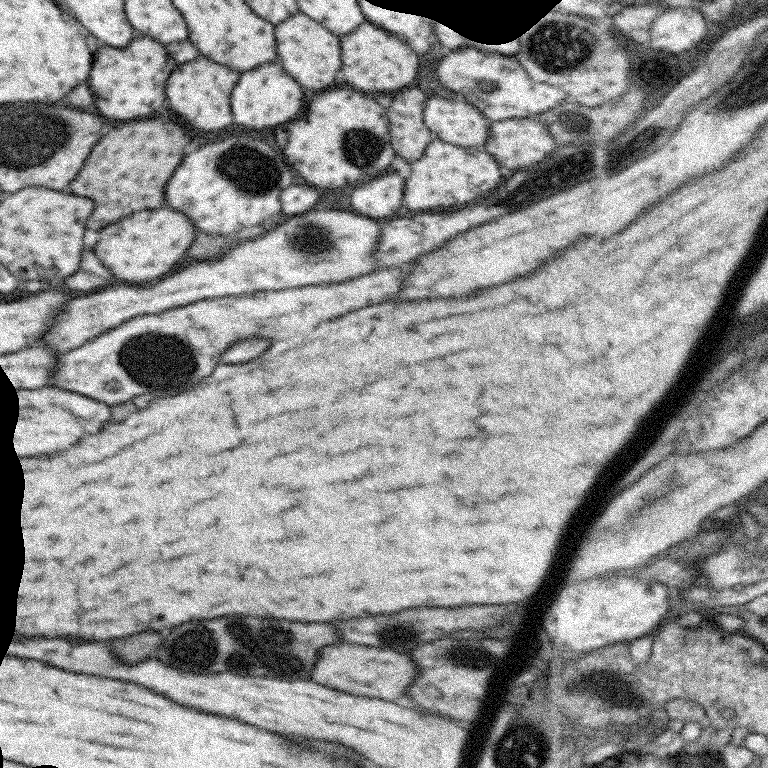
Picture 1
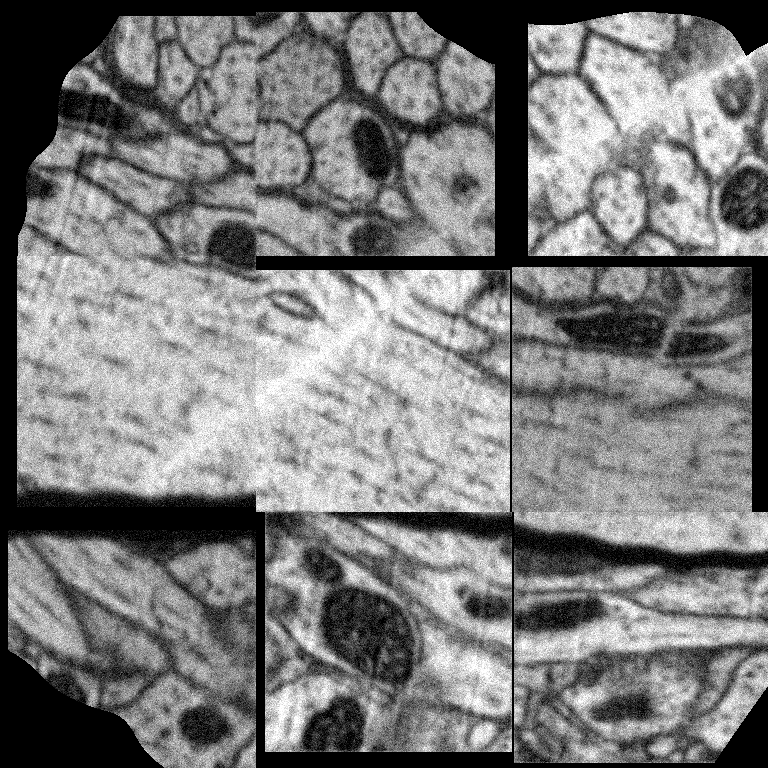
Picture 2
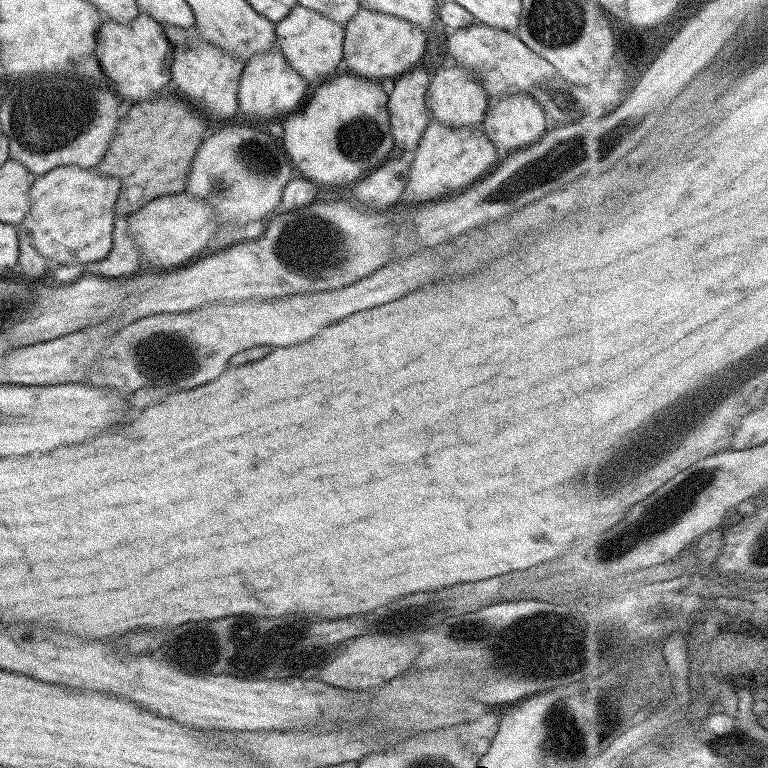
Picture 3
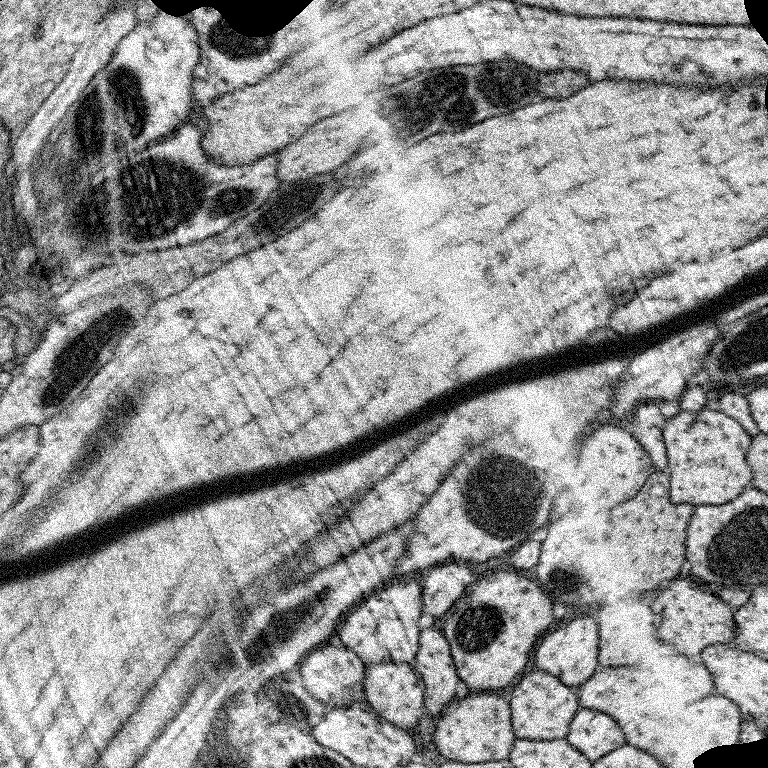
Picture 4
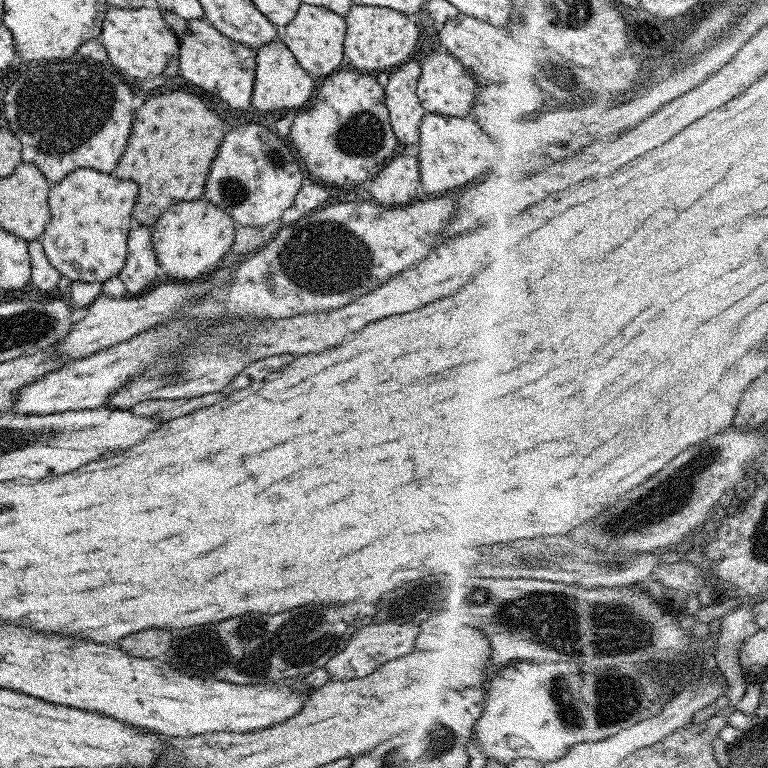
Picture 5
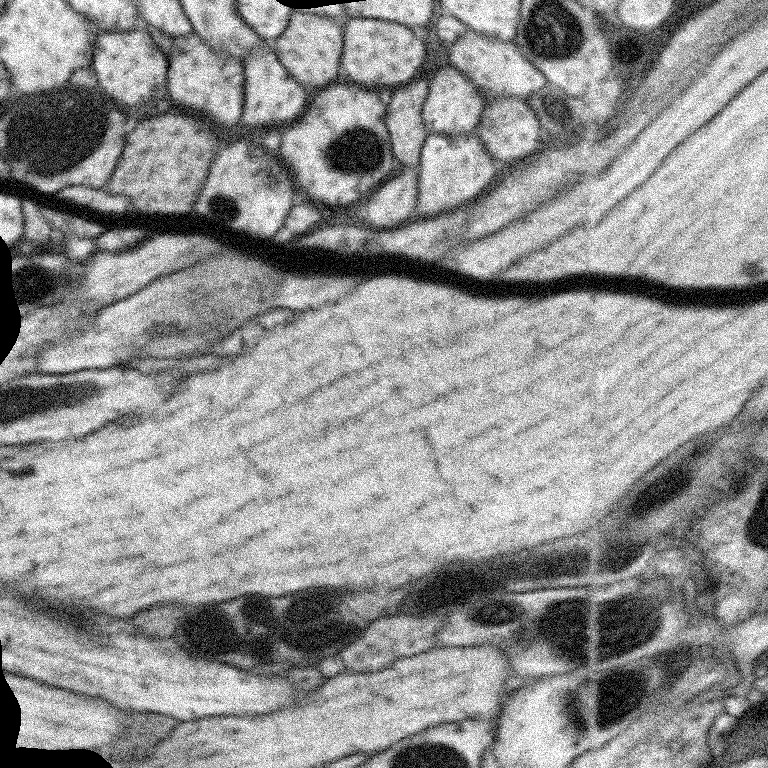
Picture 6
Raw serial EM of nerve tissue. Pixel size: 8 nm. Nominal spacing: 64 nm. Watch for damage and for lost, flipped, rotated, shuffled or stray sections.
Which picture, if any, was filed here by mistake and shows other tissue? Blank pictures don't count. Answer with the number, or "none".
none

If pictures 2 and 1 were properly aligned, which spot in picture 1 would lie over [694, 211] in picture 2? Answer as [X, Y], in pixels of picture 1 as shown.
[520, 82]

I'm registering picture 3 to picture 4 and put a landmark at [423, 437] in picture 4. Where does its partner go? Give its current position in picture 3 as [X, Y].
[373, 310]

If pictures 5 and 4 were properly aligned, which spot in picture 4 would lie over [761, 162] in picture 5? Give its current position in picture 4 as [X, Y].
[55, 654]

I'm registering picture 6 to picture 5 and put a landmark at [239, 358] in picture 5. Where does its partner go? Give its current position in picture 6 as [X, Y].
[233, 315]

